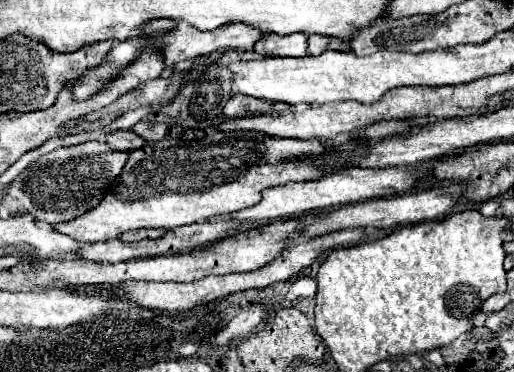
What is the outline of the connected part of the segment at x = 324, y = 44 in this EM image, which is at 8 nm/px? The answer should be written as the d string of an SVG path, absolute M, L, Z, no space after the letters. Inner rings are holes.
M308 36L308 54L316 56L316 54L324 52L328 48L330 40L332 38L328 38L328 36Z

